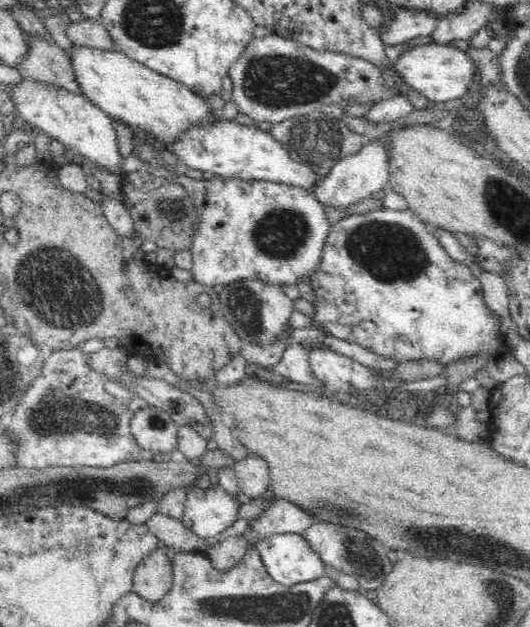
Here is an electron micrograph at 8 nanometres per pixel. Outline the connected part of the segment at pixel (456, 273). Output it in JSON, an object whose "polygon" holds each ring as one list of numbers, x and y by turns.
{"polygon":[[377,208,367,214,352,214,343,217,340,221,331,226,327,234,326,242,323,246,323,255,321,263,310,275,308,282,315,292,313,302,315,313,312,317,316,325,319,325,327,334,344,339,349,343,358,343,368,350,375,352,377,355,387,357,401,362,417,361,425,358,439,360,445,364,453,363,455,360,476,356,479,354,499,355,501,352,510,352,506,343,502,341,501,315,496,315,493,311,489,311,483,299,483,292,479,278,475,278,471,274,471,270,463,262,457,262,451,258,445,249,439,244,435,234,429,232,427,223,421,221,415,212,411,209,407,211,393,211,392,209]]}

